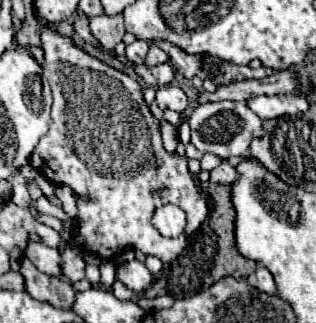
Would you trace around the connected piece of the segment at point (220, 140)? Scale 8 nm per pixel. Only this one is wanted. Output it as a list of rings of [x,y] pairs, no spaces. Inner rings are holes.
[[[218,101],[218,103],[204,103],[194,109],[194,113],[188,119],[190,129],[194,129],[190,143],[202,151],[212,153],[220,159],[228,159],[232,155],[248,155],[250,141],[258,135],[262,135],[262,119],[254,115],[248,105],[242,101]]]

